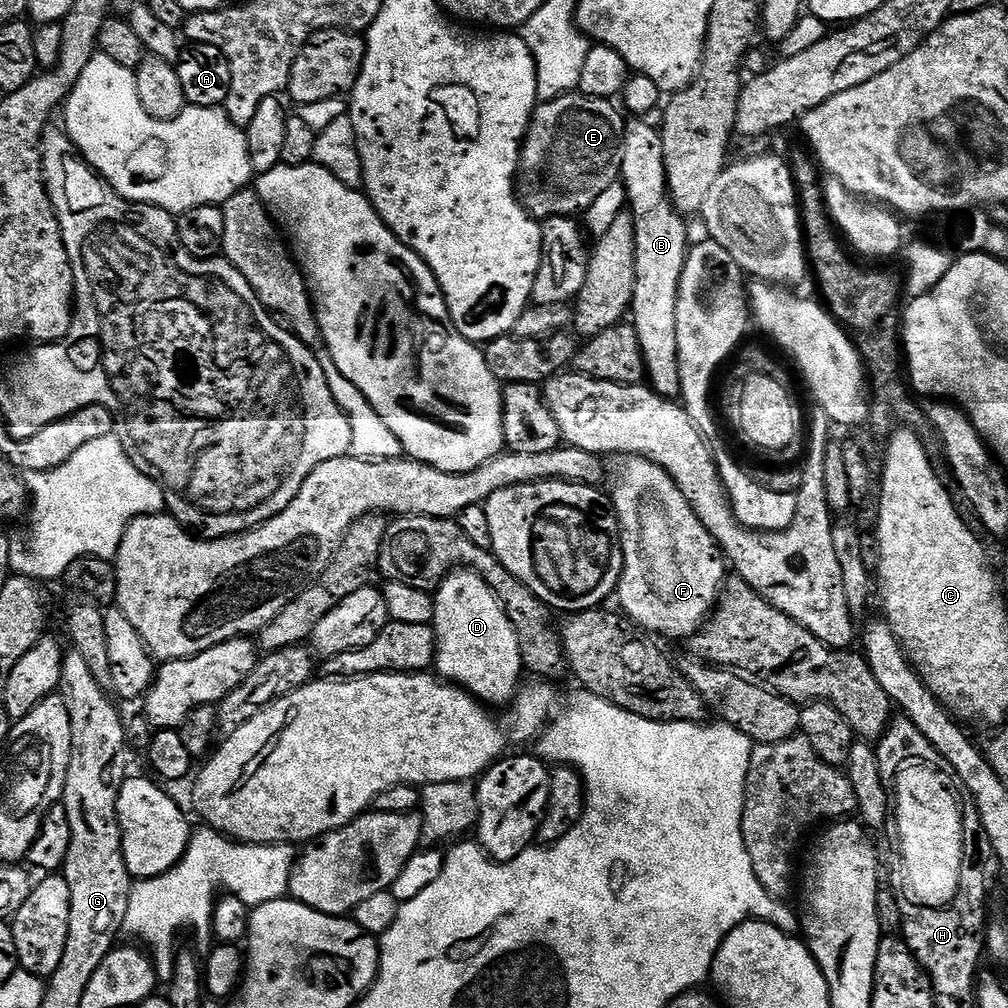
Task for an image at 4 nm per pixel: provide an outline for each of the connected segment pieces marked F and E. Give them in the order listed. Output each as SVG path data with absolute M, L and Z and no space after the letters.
M627 454L617 460L610 468L610 503L620 522L624 552L619 607L627 619L649 634L687 637L711 617L720 599L726 583L725 557L662 466Z
M579 91L537 103L532 120L528 123L528 133L520 145L520 166L516 173L518 199L537 220L543 222L552 216L575 217L587 213L588 207L598 199L598 194L621 179L626 120L620 117L621 109L616 109L612 104L615 103L611 99L594 98Z

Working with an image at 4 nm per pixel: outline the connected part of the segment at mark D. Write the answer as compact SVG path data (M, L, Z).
M457 570L435 589L434 599L435 671L485 705L511 705L521 687L520 672L525 671L525 666L518 634L492 587L477 572Z

